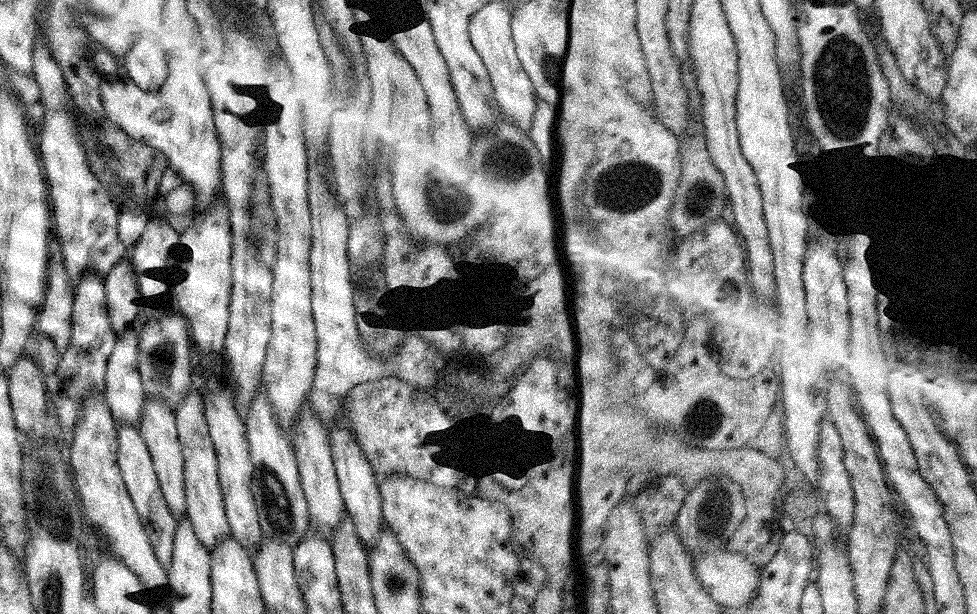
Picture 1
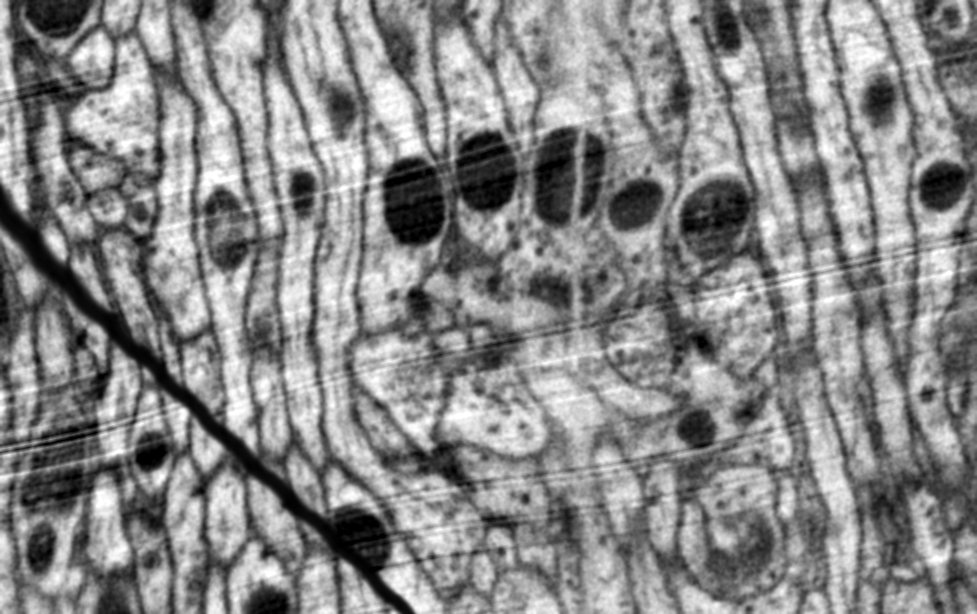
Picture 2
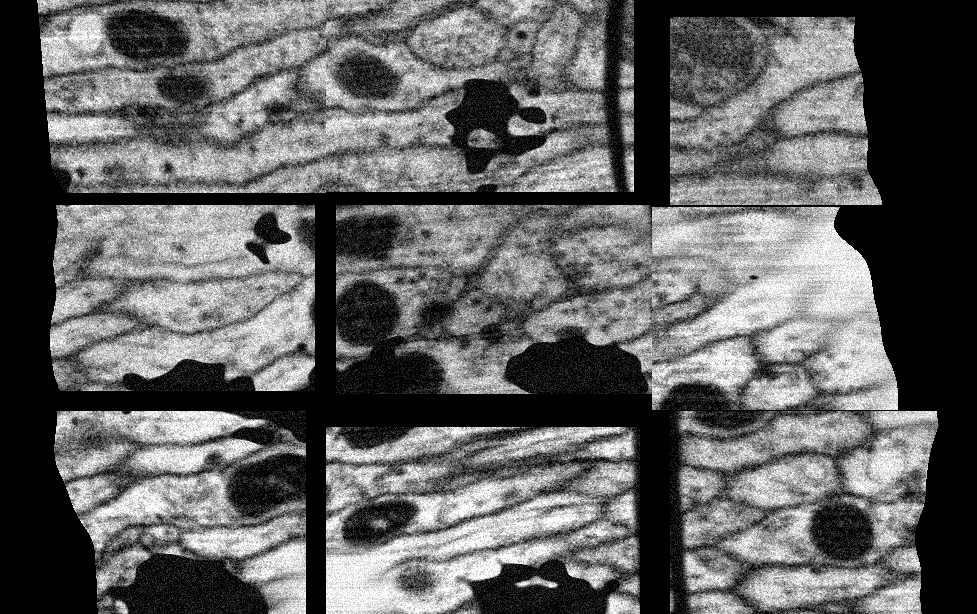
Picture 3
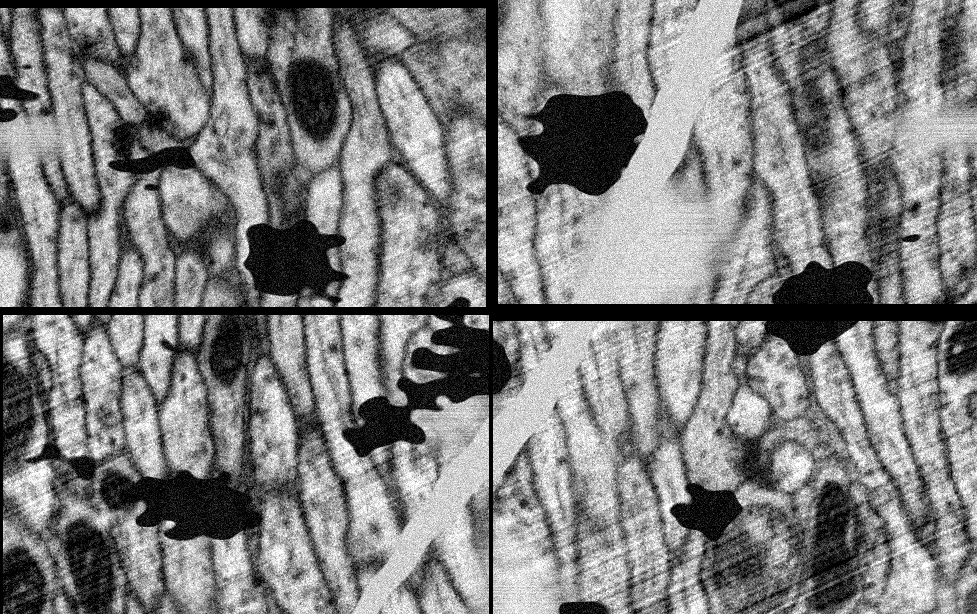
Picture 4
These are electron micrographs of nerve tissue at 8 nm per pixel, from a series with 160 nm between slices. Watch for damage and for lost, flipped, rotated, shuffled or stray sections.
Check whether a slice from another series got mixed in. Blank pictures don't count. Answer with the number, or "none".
none

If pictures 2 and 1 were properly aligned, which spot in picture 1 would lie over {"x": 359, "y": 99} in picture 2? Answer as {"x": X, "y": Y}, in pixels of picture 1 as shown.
{"x": 369, "y": 80}

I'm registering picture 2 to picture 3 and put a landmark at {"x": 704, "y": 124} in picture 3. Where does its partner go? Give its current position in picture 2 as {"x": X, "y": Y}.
{"x": 667, "y": 545}

